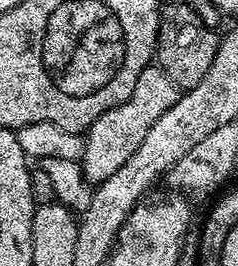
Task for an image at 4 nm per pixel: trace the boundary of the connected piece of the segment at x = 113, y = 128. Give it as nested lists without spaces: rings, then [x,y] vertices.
[[[151,65],[142,70],[140,77],[136,77],[136,89],[132,89],[127,99],[104,112],[85,132],[86,151],[80,162],[86,179],[92,185],[97,185],[112,177],[112,173],[116,173],[116,169],[120,169],[120,165],[124,165],[124,161],[128,161],[132,153],[140,149],[148,129],[152,129],[152,125],[156,125],[157,119],[164,117],[172,105],[176,105],[179,94],[180,89],[161,67]]]

